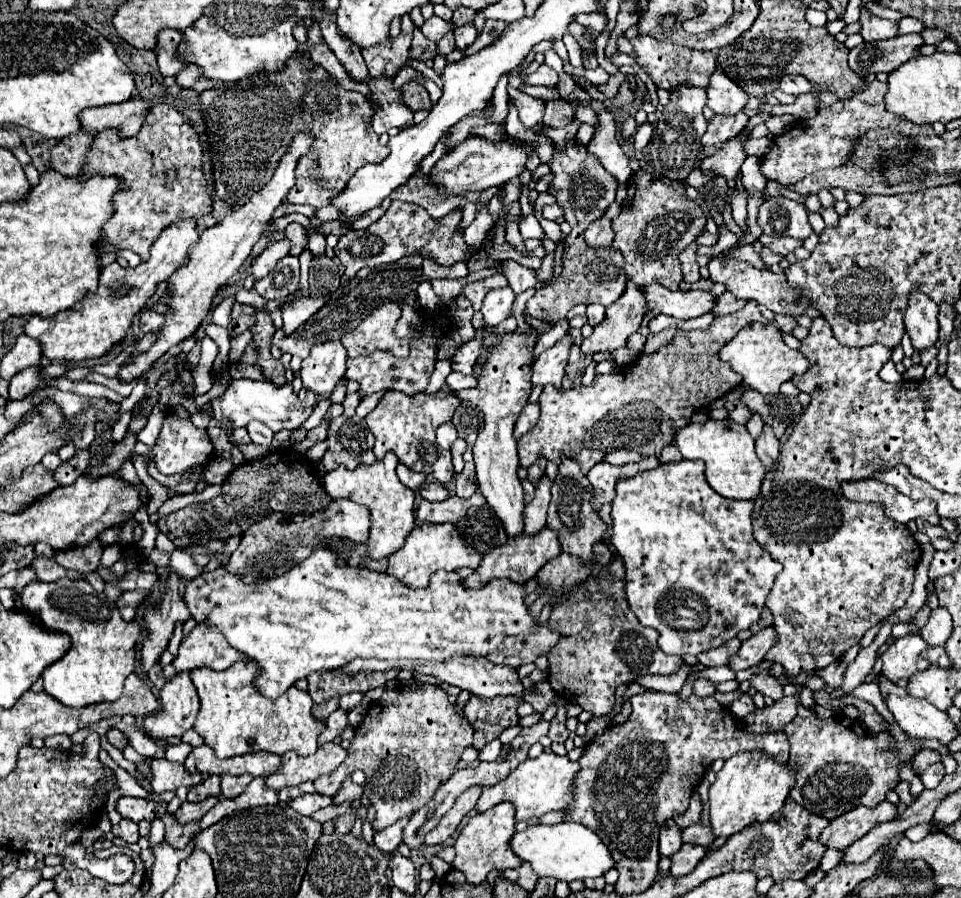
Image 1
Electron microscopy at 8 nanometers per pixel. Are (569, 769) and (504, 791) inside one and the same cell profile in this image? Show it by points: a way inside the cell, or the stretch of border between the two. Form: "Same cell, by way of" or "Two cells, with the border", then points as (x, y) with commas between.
Same cell, by way of (513, 795)

